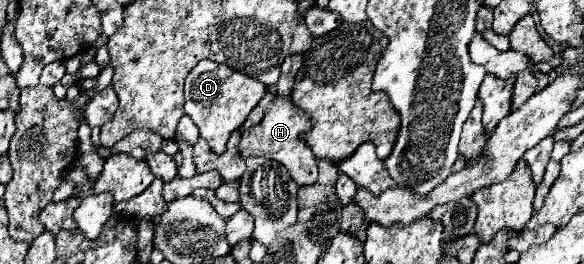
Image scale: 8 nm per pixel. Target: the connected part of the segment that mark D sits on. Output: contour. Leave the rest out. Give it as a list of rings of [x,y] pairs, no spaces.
[[[208,59],[200,61],[184,83],[184,113],[190,115],[194,125],[200,129],[200,137],[206,139],[210,149],[214,153],[224,153],[228,137],[234,129],[240,129],[240,125],[246,121],[250,111],[258,105],[262,95],[266,93],[266,87],[252,77],[242,75],[240,71],[234,71],[222,63],[212,63]]]

